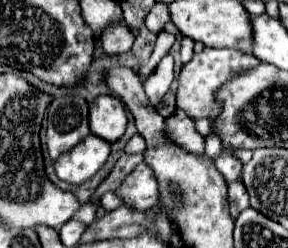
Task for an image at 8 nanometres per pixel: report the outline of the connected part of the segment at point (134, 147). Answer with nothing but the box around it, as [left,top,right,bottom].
[124,133,146,153]

